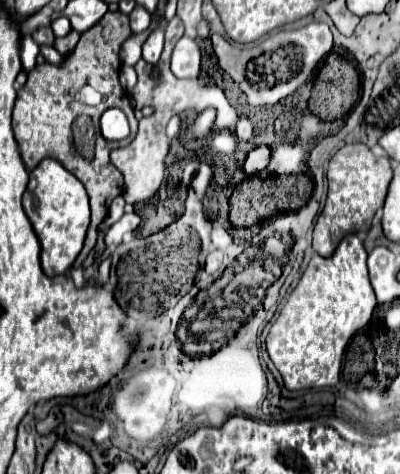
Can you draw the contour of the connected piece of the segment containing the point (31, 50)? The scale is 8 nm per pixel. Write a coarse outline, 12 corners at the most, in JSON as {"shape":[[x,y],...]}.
{"shape":[[31,35],[21,41],[21,61],[25,71],[37,65],[39,45]]}

